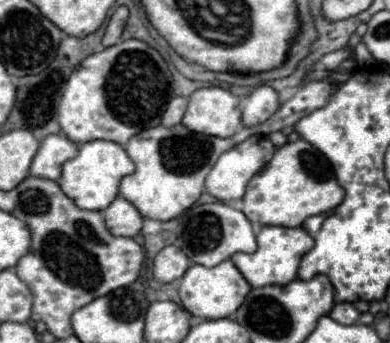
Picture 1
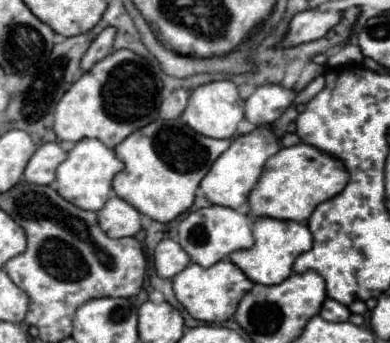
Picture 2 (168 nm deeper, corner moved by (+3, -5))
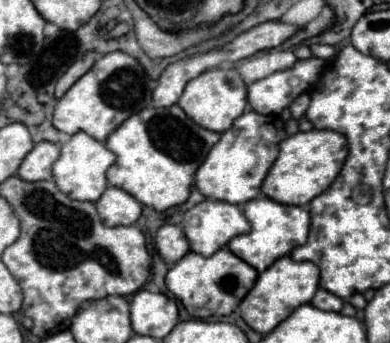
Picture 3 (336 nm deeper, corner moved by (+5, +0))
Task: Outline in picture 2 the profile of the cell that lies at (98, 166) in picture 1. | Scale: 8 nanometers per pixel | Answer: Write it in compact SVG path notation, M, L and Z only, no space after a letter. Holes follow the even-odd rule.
M59 139L57 142L48 141L48 143L58 143L68 153L68 159L64 157L64 163L60 163L56 171L56 185L54 185L56 191L66 201L72 201L80 209L100 211L104 207L104 201L108 201L112 195L112 177L120 173L120 169L124 169L124 163L116 157L114 149L106 147L96 139L82 139L75 144Z

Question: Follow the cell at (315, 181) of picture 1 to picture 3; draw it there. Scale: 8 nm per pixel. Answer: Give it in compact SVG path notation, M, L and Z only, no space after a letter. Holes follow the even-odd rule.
M316 128L308 132L298 132L280 144L278 160L272 164L270 172L266 174L266 180L262 184L262 194L282 204L308 206L312 198L330 188L346 156L348 156L348 146L344 134L336 130L316 130Z

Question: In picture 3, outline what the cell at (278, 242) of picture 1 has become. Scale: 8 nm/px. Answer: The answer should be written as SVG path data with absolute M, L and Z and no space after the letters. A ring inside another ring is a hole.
M266 196L254 198L246 202L244 216L250 222L250 232L242 236L234 236L234 240L228 242L228 248L242 260L246 260L250 266L258 268L258 272L264 272L274 260L286 256L292 252L296 246L302 246L308 238L308 228L310 228L310 214L300 208L300 206L286 206L278 204L276 200L270 200Z

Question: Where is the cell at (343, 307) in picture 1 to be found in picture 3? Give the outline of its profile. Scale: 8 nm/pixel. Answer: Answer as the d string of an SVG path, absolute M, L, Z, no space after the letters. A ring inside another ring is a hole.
M320 288L320 290L314 294L312 304L314 304L316 308L320 308L320 310L340 312L340 308L342 308L344 300L342 300L342 298L338 298L338 296L334 296L334 294L330 294L330 292L326 292L324 288Z

